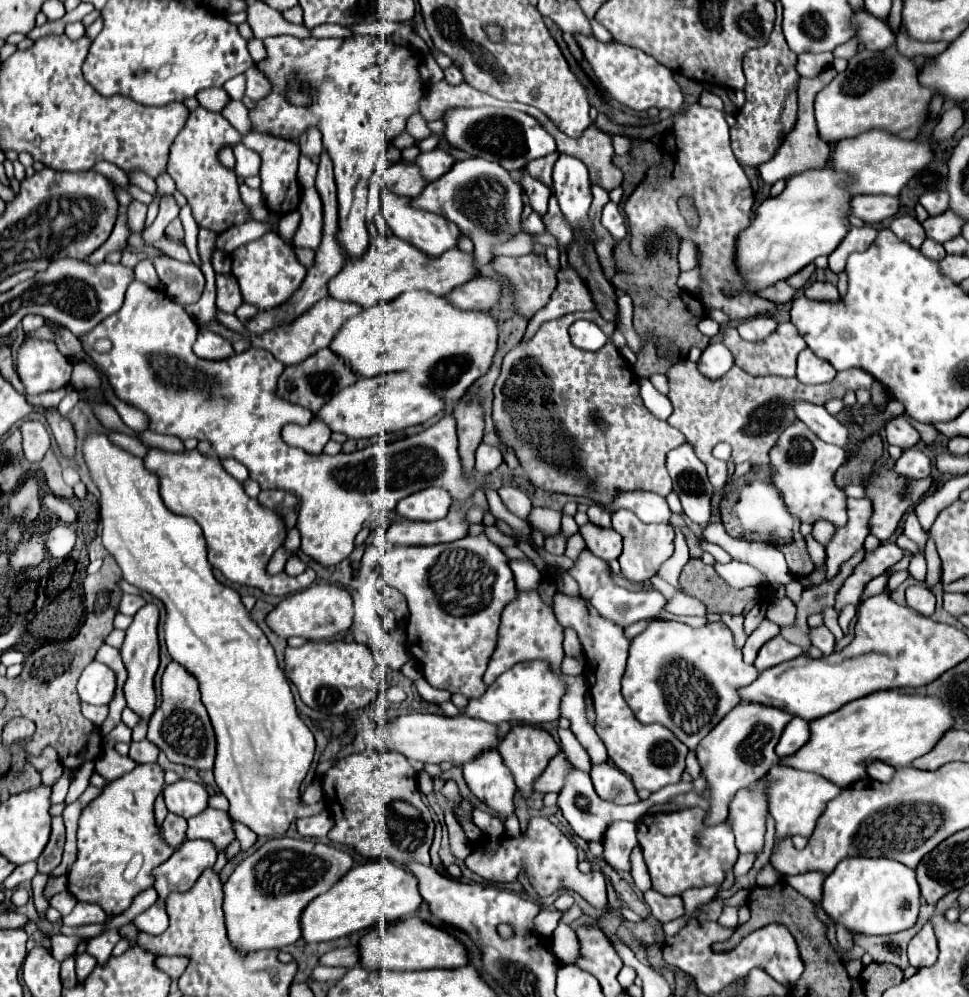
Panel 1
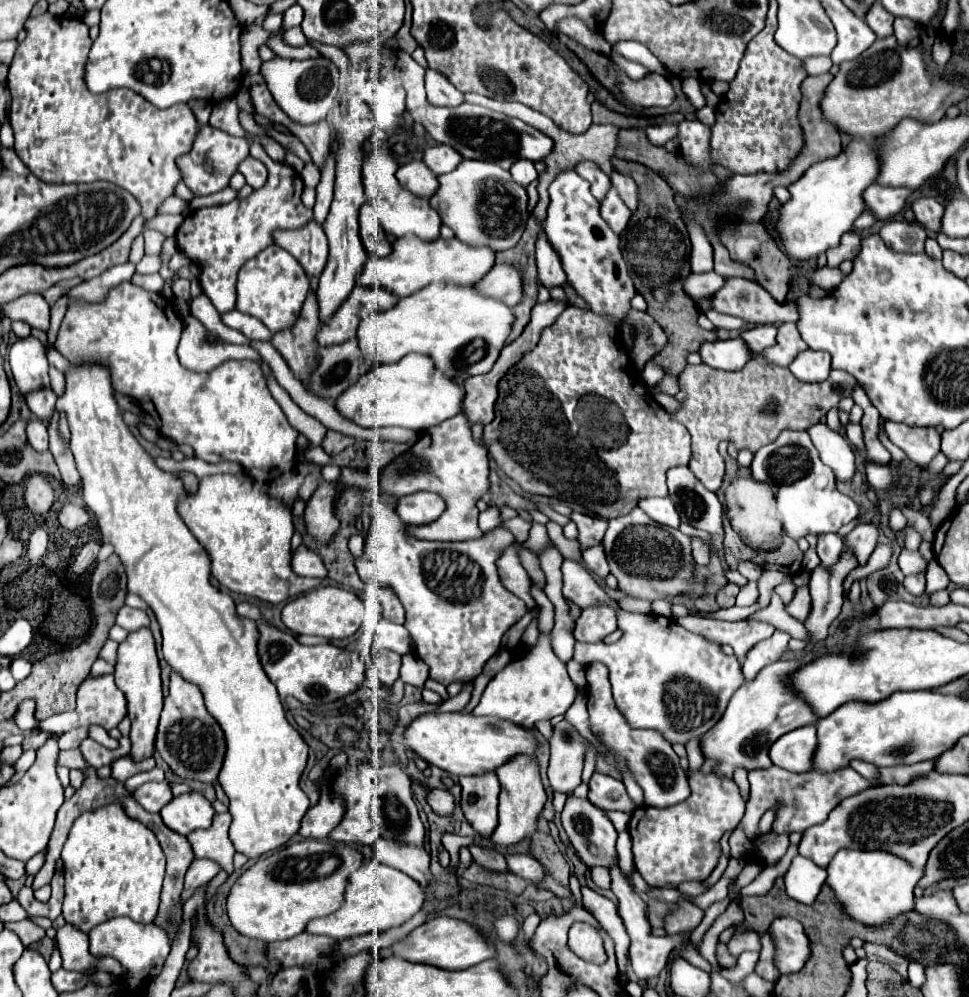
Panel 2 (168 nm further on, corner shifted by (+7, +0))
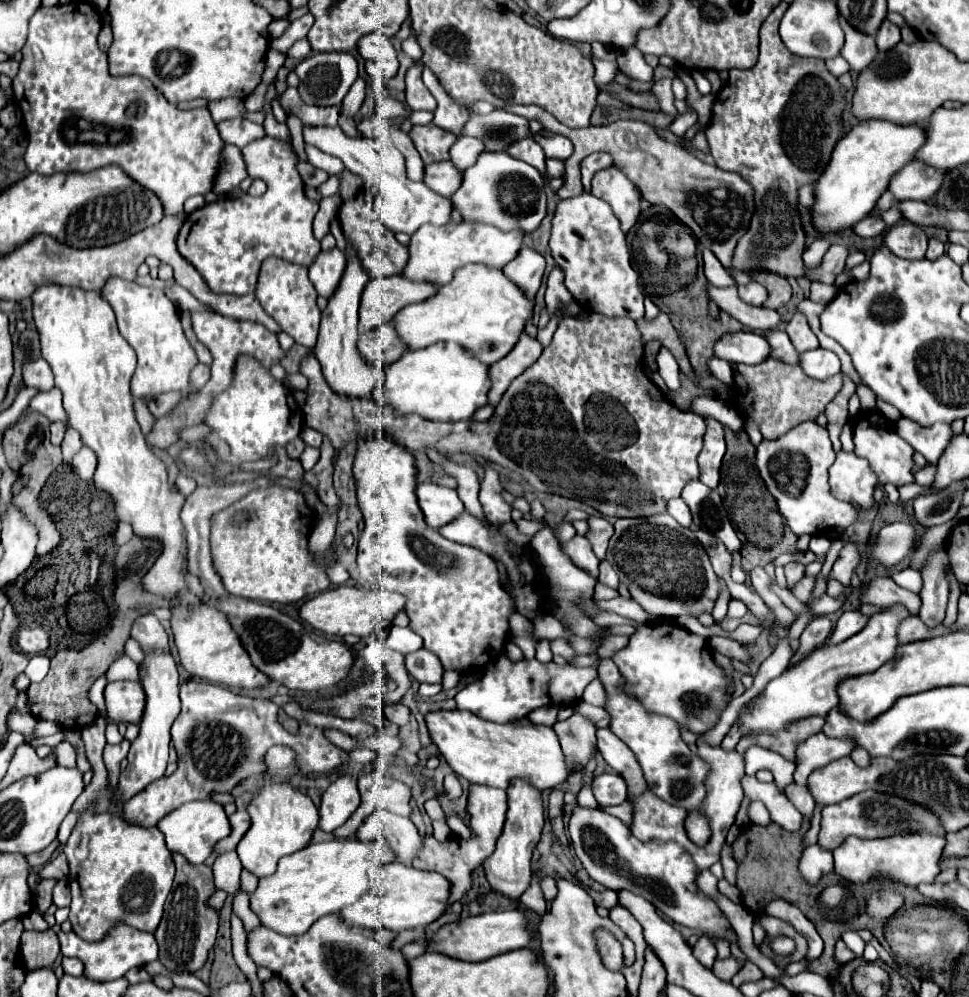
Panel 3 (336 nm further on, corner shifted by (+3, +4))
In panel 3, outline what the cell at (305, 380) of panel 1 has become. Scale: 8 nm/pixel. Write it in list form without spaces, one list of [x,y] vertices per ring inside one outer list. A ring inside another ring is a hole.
[[[391,323],[379,325],[375,331],[369,333],[361,333],[357,349],[361,357],[371,365],[389,365],[407,351],[407,347],[397,339],[397,333]]]

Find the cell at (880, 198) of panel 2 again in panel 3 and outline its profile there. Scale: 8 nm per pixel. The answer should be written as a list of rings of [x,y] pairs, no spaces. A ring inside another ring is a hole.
[[[911,161],[891,177],[887,191],[893,193],[895,203],[901,203],[907,199],[929,201],[933,193],[937,193],[937,189],[941,187],[943,177],[945,177],[945,171],[933,171],[929,165]]]

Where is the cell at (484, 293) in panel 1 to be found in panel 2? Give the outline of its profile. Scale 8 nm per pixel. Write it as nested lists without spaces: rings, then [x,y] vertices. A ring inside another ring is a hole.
[[[499,263],[483,277],[483,281],[477,283],[477,289],[481,289],[483,295],[495,297],[505,301],[509,307],[515,307],[523,299],[521,271],[515,265]]]

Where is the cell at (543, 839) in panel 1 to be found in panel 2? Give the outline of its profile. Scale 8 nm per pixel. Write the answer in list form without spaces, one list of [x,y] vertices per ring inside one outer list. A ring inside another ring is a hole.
[[[581,887],[583,893],[583,905],[585,909],[601,923],[601,927],[613,937],[615,941],[615,951],[617,951],[617,963],[619,963],[619,975],[625,979],[627,977],[627,961],[629,961],[629,935],[625,931],[625,925],[619,915],[617,903],[611,899],[591,891],[589,887]]]

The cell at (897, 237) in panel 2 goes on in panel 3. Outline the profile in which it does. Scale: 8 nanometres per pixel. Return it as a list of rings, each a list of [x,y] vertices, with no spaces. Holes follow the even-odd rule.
[[[903,221],[885,233],[885,245],[901,259],[923,259],[927,251],[927,235],[919,225]]]

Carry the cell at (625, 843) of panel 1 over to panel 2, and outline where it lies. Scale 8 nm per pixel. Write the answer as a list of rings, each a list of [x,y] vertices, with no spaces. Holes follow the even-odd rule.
[[[613,867],[611,869],[611,891],[617,895],[617,901],[619,901],[619,913],[623,917],[623,923],[627,927],[627,933],[631,937],[631,949],[629,949],[629,959],[631,959],[631,967],[633,967],[633,973],[637,975],[639,981],[649,981],[653,977],[657,977],[667,961],[669,961],[669,953],[673,951],[673,947],[677,943],[687,941],[689,935],[683,933],[681,935],[667,935],[660,937],[651,933],[651,923],[647,919],[649,915],[649,909],[645,905],[645,901],[641,901],[641,897],[631,889],[631,885],[627,883],[627,879],[621,875],[619,867]]]

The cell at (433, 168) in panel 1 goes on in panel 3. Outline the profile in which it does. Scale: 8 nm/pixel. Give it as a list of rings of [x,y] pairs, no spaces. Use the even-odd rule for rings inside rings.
[[[457,137],[457,141],[453,143],[453,147],[449,149],[449,155],[451,155],[451,161],[453,165],[459,169],[459,171],[465,171],[467,167],[471,167],[479,153],[483,153],[483,145],[481,141],[475,141],[473,137]]]

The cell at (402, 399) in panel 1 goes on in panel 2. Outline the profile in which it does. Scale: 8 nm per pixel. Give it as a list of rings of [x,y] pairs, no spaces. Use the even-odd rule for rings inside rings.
[[[409,353],[393,365],[377,365],[351,385],[337,401],[337,411],[361,427],[407,427],[425,431],[449,417],[459,415],[465,389],[435,371],[431,357]]]

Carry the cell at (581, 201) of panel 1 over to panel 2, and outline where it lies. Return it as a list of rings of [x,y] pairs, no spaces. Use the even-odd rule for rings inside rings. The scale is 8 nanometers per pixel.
[[[573,169],[563,171],[549,187],[551,203],[545,219],[545,235],[551,247],[557,251],[567,275],[567,283],[597,315],[611,315],[619,321],[631,311],[631,299],[635,297],[633,281],[627,273],[619,249],[619,237],[599,215],[599,201],[589,191],[589,181],[581,179]]]

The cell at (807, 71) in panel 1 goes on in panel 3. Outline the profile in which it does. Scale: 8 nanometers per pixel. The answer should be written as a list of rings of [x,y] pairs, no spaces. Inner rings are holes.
[[[833,57],[833,59],[827,59],[825,61],[827,63],[827,69],[829,69],[829,73],[833,73],[835,77],[839,77],[841,73],[845,73],[845,71],[849,71],[849,65],[847,65],[847,61],[843,59],[843,57]]]

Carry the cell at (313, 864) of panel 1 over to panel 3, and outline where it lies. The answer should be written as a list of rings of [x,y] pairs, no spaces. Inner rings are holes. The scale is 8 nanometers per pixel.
[[[356,833],[352,838],[311,843],[279,859],[277,871],[259,879],[257,889],[249,895],[249,907],[261,925],[281,935],[303,935],[319,917],[337,913],[367,893],[367,869],[389,861],[395,861],[395,857],[383,835],[375,841],[361,841]]]

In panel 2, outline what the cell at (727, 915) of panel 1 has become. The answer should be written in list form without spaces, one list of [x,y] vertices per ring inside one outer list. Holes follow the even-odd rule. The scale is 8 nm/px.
[[[719,943],[719,947],[717,947],[717,961],[723,969],[733,969],[735,963],[737,963],[737,959],[727,953],[727,947],[723,943]]]

